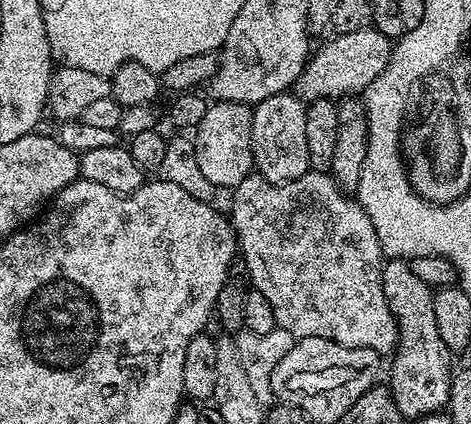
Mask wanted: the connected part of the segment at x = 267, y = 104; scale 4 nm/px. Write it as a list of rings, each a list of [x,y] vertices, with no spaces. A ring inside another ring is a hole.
[[[291,91],[279,92],[252,108],[252,153],[259,176],[272,184],[294,182],[309,172],[310,150],[306,150],[306,104]]]

